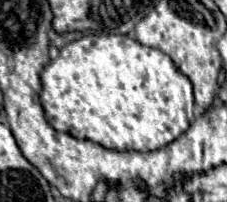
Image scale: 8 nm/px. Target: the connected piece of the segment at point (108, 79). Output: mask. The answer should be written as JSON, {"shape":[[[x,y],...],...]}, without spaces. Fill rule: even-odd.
{"shape":[[[89,33],[67,43],[59,49],[59,57],[45,65],[41,73],[41,85],[41,105],[51,127],[73,137],[85,137],[111,151],[161,149],[185,133],[194,117],[195,101],[189,79],[179,73],[175,63],[163,51],[145,47],[127,35]]]}

